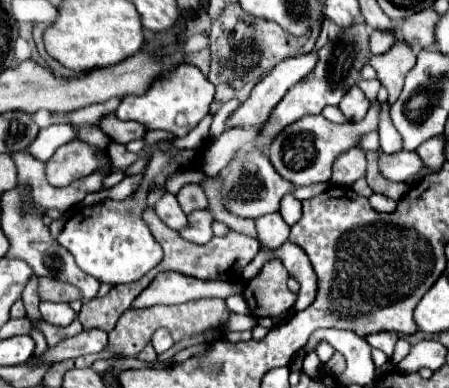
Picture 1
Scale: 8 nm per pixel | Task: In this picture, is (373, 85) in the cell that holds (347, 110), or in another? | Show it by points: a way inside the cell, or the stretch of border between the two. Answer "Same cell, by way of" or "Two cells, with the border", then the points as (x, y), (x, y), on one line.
Two cells, with the border (358, 85), (370, 101), (371, 106)

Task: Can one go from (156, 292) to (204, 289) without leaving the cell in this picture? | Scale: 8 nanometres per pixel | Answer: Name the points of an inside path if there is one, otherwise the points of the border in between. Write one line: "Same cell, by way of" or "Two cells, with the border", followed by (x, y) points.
Same cell, by way of (180, 287)

